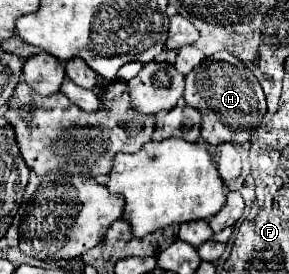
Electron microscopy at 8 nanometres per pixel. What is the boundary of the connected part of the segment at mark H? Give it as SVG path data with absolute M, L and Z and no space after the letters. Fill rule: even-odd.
M225 51L211 55L203 65L195 67L185 77L183 99L201 113L201 137L209 145L249 141L251 133L259 127L267 113L265 93L255 75L243 61Z

